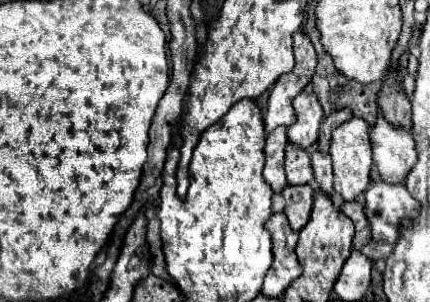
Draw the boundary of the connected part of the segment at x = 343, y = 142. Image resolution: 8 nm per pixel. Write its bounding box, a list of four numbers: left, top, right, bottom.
[332,117,372,201]

